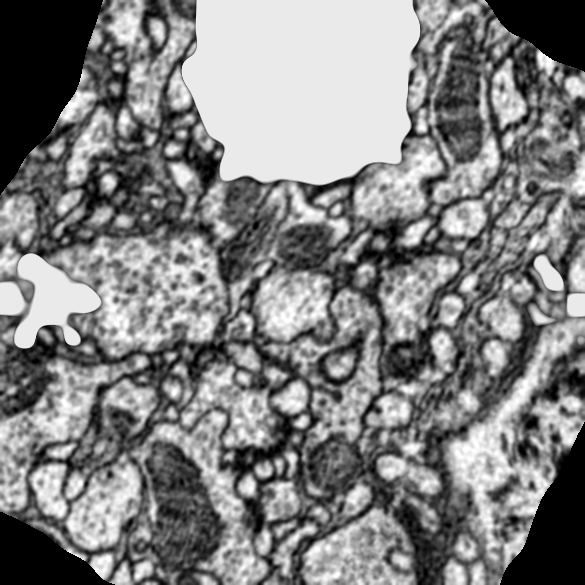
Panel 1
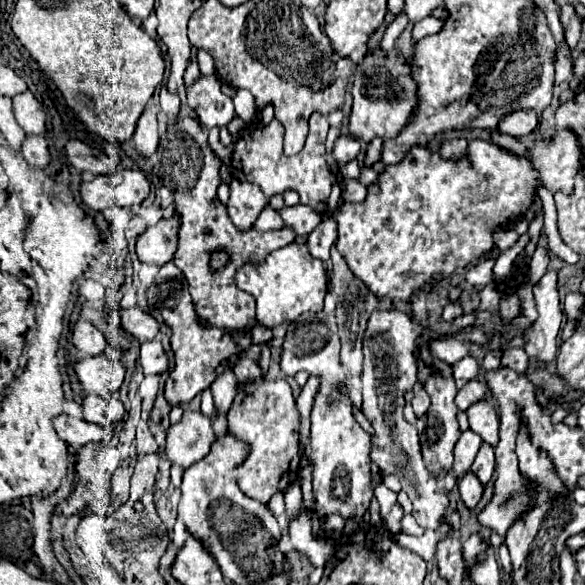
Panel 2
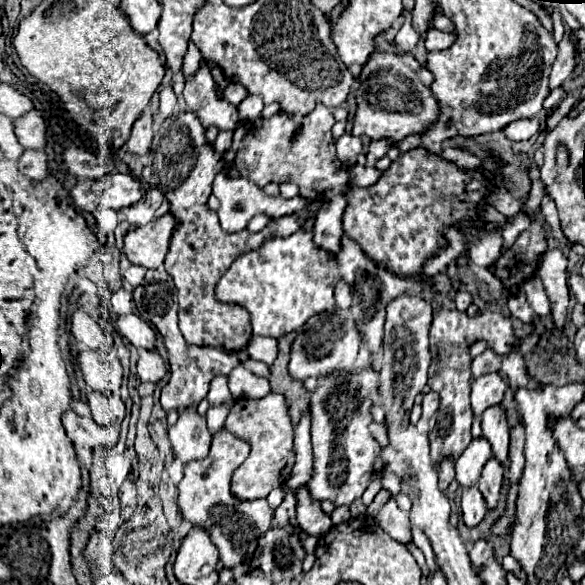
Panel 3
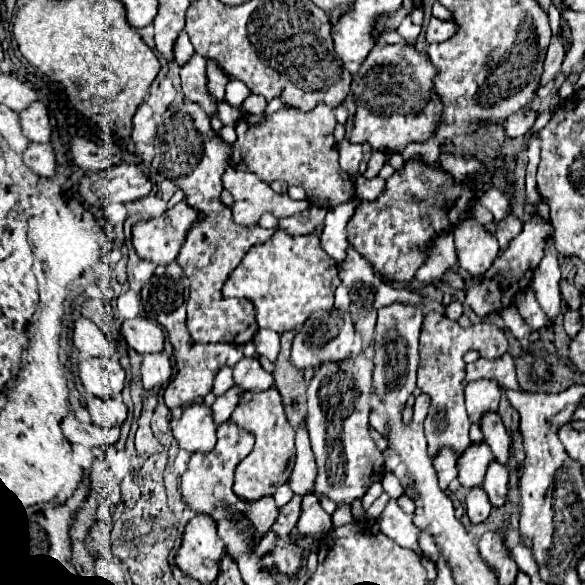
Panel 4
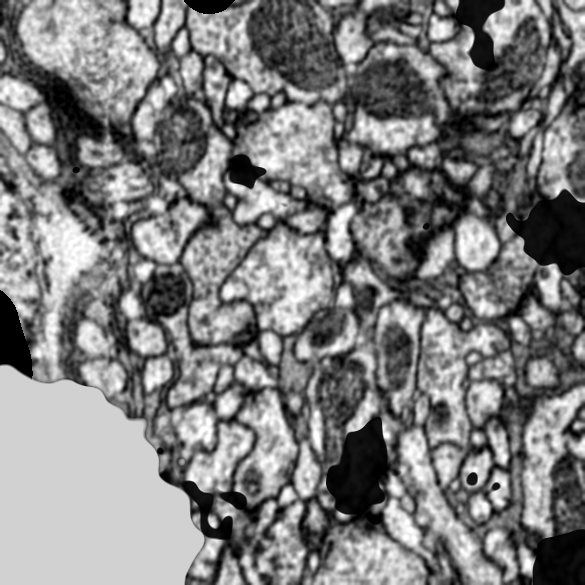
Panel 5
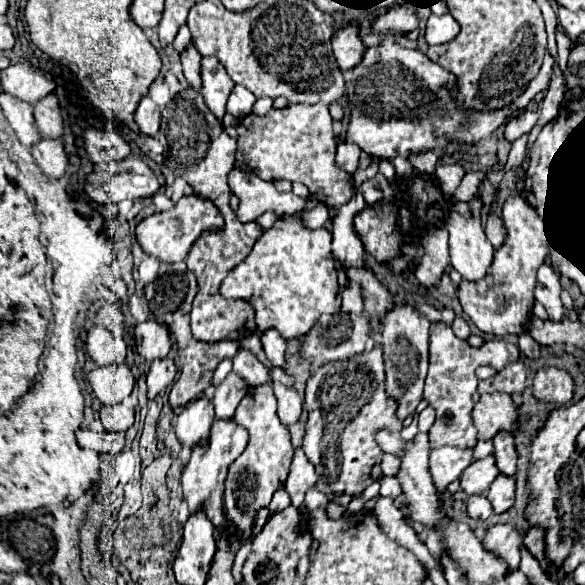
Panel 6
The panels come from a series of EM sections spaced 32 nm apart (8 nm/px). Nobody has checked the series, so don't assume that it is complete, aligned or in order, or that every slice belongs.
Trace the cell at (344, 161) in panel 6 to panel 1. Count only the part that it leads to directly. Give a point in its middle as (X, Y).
(171, 387)

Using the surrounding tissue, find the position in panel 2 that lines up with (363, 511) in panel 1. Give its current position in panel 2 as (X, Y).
(135, 130)

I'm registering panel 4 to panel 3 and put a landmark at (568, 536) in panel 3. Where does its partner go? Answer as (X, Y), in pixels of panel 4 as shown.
(575, 526)

